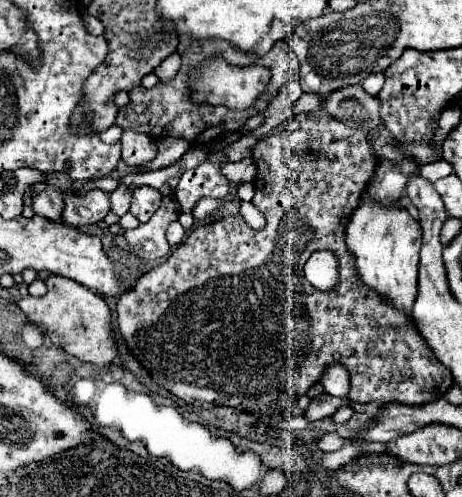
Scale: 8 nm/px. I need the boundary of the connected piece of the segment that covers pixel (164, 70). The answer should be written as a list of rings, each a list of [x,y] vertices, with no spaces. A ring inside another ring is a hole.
[[[175,52],[175,54],[171,54],[169,58],[165,58],[159,68],[155,68],[155,74],[159,76],[161,82],[167,82],[167,80],[171,80],[171,78],[177,74],[179,64],[181,64],[181,58],[179,58],[179,54]]]

